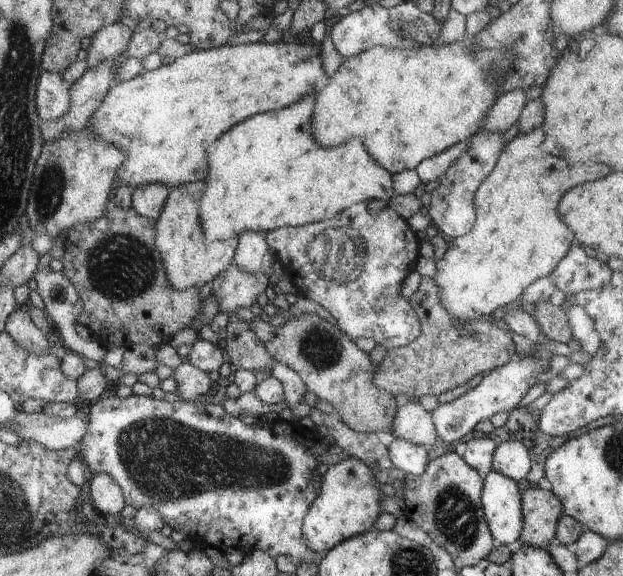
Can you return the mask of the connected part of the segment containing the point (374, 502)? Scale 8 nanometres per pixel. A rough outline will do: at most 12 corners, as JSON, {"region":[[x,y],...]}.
{"region":[[348,458],[328,467],[304,519],[315,552],[373,528],[380,483]]}

